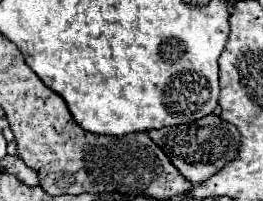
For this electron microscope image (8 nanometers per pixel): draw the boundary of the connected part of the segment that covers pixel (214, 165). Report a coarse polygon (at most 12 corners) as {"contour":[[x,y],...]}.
{"contour":[[212,114],[150,130],[192,184],[238,154],[236,126]]}

